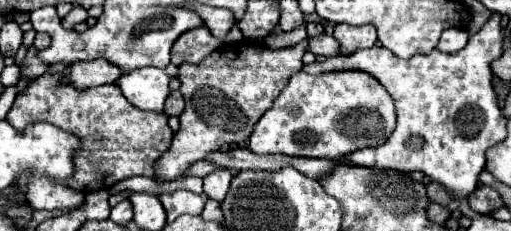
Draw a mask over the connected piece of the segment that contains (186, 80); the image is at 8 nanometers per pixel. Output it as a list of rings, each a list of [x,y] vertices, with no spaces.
[[[305,39],[293,48],[285,50],[271,50],[267,46],[251,46],[251,42],[235,42],[233,46],[221,46],[219,50],[211,52],[203,62],[199,64],[181,64],[179,66],[179,92],[185,98],[185,110],[179,116],[181,126],[179,132],[175,132],[175,138],[171,142],[171,148],[161,156],[157,162],[157,178],[163,180],[175,180],[179,178],[191,164],[205,160],[209,152],[219,150],[223,144],[243,144],[251,132],[257,120],[263,116],[263,112],[273,104],[273,100],[279,96],[279,92],[287,86],[293,72],[299,72],[303,68],[303,54],[307,51],[308,39]]]

